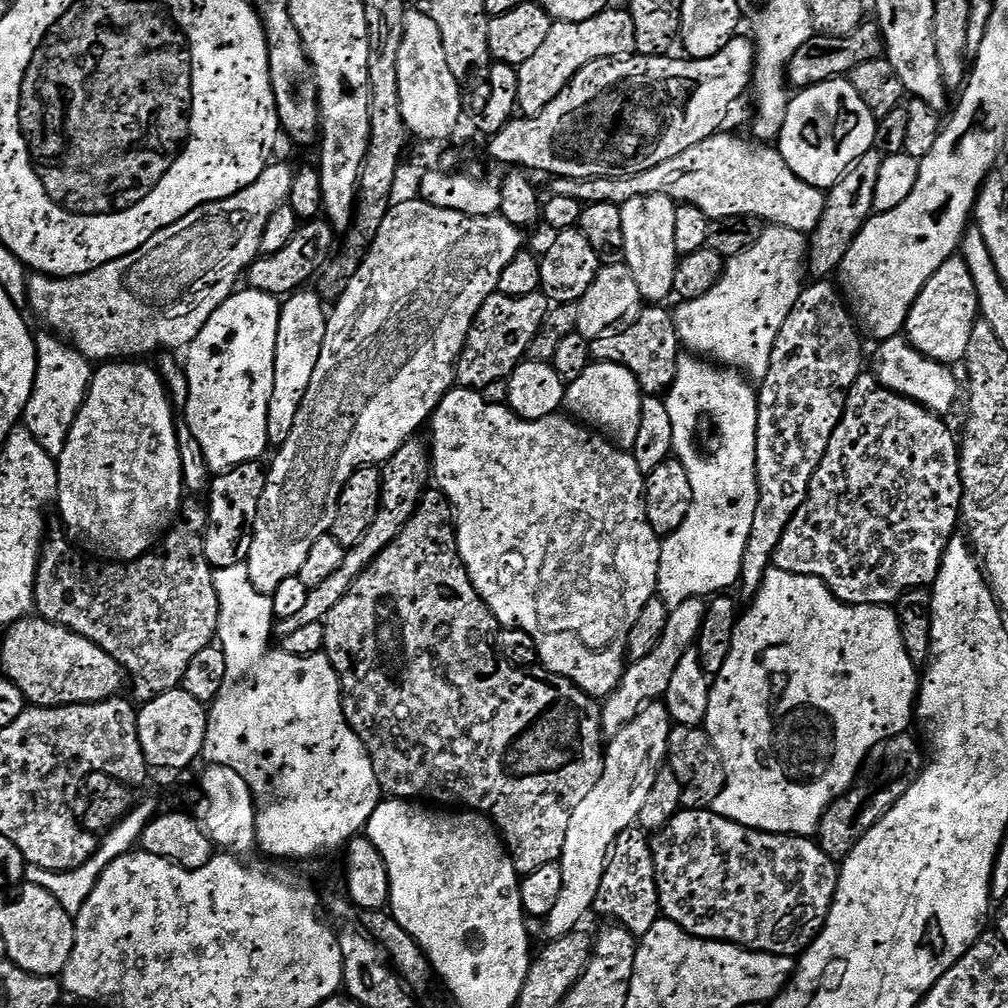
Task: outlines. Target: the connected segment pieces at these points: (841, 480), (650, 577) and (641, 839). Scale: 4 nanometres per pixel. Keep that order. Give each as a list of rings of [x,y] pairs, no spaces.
[[[865,374],[852,391],[852,397],[846,406],[846,414],[842,418],[842,426],[838,426],[802,506],[798,506],[798,514],[794,514],[794,522],[790,522],[786,538],[782,538],[780,564],[785,568],[793,568],[796,572],[803,572],[806,576],[816,576],[819,580],[825,580],[838,595],[846,600],[856,600],[859,604],[896,606],[915,592],[935,592],[938,578],[948,565],[948,559],[954,555],[955,548],[952,547],[958,544],[958,537],[962,532],[960,526],[960,489],[964,487],[960,453],[962,440],[957,433],[955,436],[948,428],[951,427],[947,423],[925,416],[909,404],[903,404],[889,392],[883,392],[879,382],[871,374]]]
[[[457,383],[446,394],[446,398],[438,402],[438,410],[434,410],[430,422],[418,437],[418,444],[424,447],[422,467],[427,479],[430,484],[432,480],[431,487],[435,491],[444,493],[448,498],[456,553],[467,568],[468,576],[476,591],[480,593],[482,602],[496,617],[497,625],[524,629],[530,635],[538,632],[538,628],[574,628],[574,637],[584,640],[591,648],[610,652],[620,637],[626,638],[630,634],[638,614],[642,614],[644,607],[653,603],[656,588],[660,584],[662,540],[650,526],[646,510],[649,473],[642,466],[642,462],[638,462],[636,451],[627,443],[621,442],[603,428],[585,422],[571,411],[561,410],[545,416],[531,416],[503,399],[491,404],[480,392],[483,391],[475,384]]]
[[[637,826],[622,838],[618,846],[618,854],[614,858],[614,866],[610,866],[610,878],[606,878],[603,903],[611,906],[621,916],[630,921],[633,928],[639,933],[650,930],[662,918],[660,907],[660,887],[656,881],[656,848],[648,841],[648,836],[643,832],[643,827]]]

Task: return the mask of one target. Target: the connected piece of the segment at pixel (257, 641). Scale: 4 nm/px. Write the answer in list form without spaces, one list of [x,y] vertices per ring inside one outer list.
[[[239,564],[216,566],[209,571],[208,585],[212,591],[212,619],[214,632],[220,635],[219,643],[228,652],[229,660],[248,660],[264,647],[268,626],[273,619],[273,605],[260,600],[252,593],[246,570]]]

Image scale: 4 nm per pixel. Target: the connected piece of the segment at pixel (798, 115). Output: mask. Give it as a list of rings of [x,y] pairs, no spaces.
[[[831,76],[829,80],[819,80],[816,84],[809,84],[803,89],[800,97],[793,99],[788,106],[785,125],[782,126],[778,137],[780,144],[779,155],[783,163],[789,164],[797,174],[806,178],[819,188],[835,190],[844,184],[846,177],[867,158],[871,152],[876,151],[878,142],[878,126],[870,102],[849,82],[844,76]]]

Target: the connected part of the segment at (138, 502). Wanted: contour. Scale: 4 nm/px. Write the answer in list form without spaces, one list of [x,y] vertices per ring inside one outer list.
[[[105,362],[91,369],[84,397],[68,424],[62,450],[54,458],[63,539],[77,553],[101,562],[137,559],[159,545],[156,543],[159,540],[161,543],[189,511],[188,484],[184,481],[184,444],[180,441],[182,424],[176,421],[172,380],[160,364],[128,363],[132,362]]]

